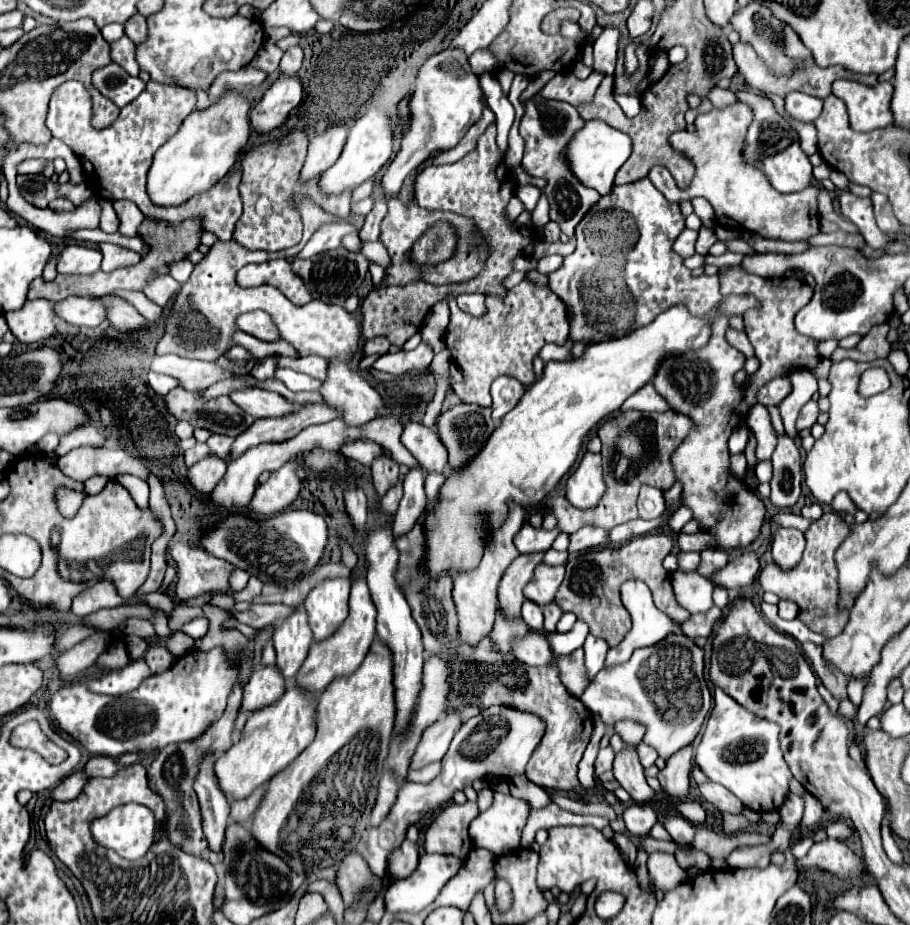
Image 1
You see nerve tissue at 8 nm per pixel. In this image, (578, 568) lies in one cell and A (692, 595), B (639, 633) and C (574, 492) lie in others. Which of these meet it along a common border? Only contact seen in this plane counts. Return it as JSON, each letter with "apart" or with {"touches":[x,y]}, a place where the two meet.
{"A":{"touches":[675,598]},"B":{"touches":[629,612]},"C":"apart"}

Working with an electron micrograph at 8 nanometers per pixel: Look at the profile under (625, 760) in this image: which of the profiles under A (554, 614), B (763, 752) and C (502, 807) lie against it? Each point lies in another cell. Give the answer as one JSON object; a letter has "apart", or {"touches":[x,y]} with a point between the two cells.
{"A":"apart","B":"apart","C":"apart"}

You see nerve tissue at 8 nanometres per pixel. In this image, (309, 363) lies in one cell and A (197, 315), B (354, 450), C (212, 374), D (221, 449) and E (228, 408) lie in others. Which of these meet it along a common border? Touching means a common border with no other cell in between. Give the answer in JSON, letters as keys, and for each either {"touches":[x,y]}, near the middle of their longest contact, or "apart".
{"A":{"touches":[320,356]},"B":"apart","C":"apart","D":"apart","E":"apart"}

